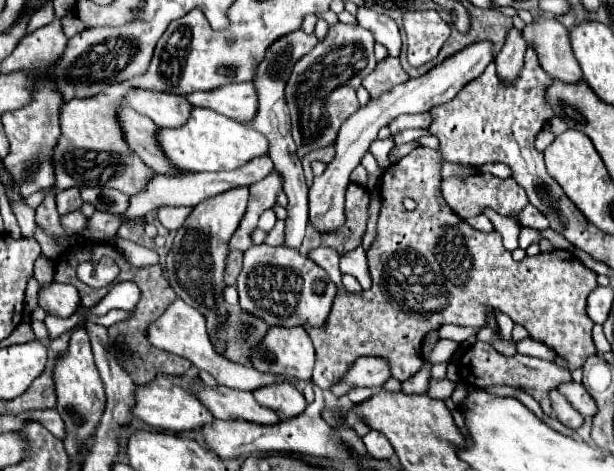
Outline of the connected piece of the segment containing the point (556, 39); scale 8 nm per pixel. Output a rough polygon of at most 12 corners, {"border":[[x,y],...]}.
{"border":[[553,16],[523,28],[551,78],[579,82],[569,30]]}

